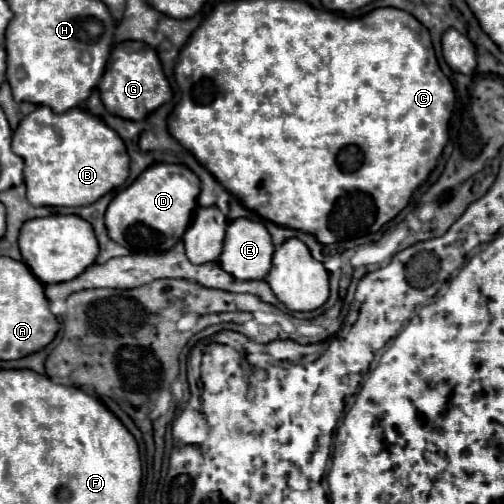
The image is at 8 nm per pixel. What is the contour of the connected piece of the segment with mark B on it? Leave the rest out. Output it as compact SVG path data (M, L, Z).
M44 105L36 107L14 131L12 151L24 159L26 197L36 207L84 207L128 179L130 157L124 141L120 139L118 145L114 129L100 117L78 107L66 113L54 113Z

